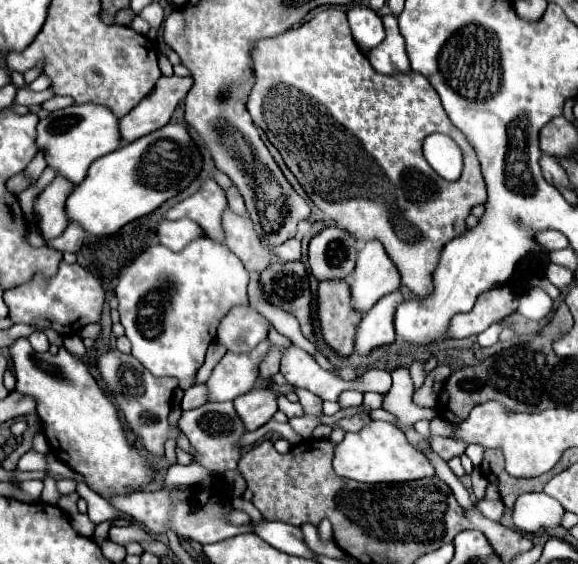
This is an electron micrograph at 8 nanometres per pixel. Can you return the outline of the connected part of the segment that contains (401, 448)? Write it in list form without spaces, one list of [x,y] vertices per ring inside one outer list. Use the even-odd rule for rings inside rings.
[[[371,420],[359,432],[345,434],[345,438],[335,446],[333,470],[341,478],[371,482],[371,484],[411,482],[435,476],[435,468],[431,466],[431,462],[405,440],[405,434],[401,434],[399,428],[393,426],[391,422],[381,422],[381,420]]]

